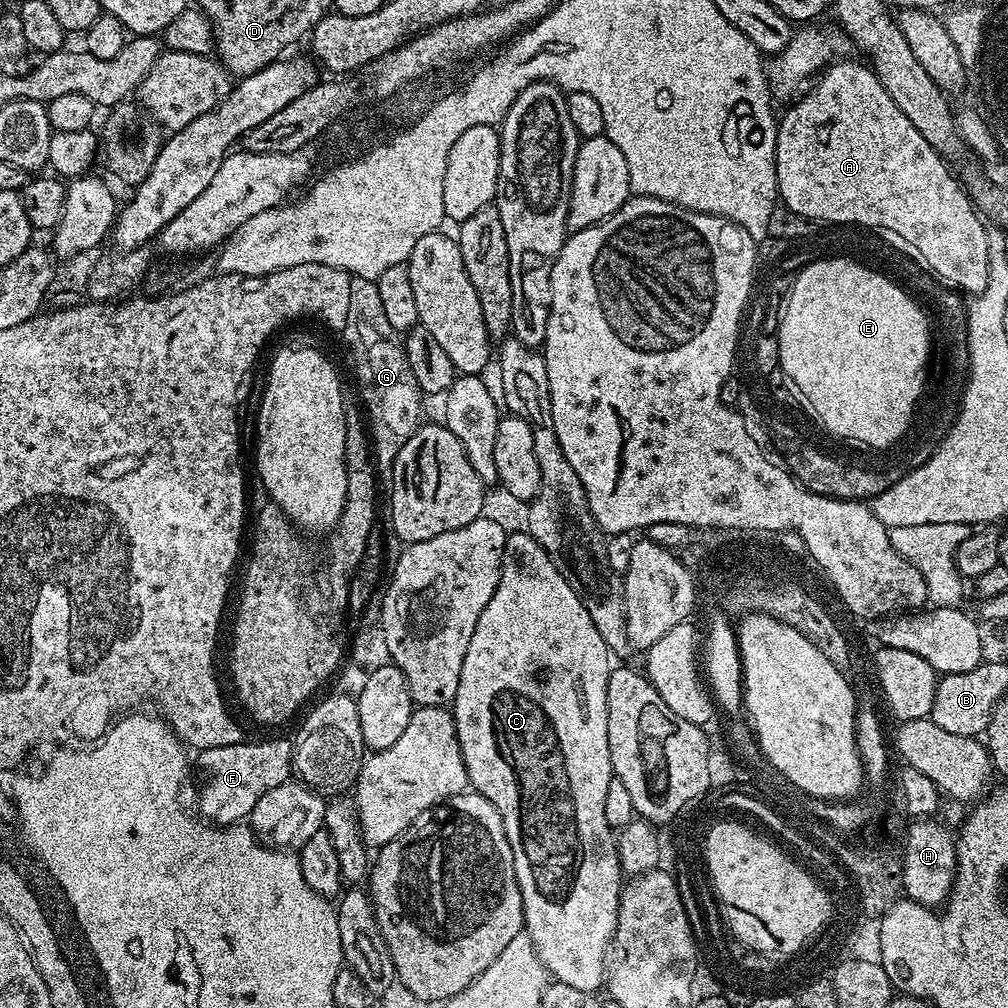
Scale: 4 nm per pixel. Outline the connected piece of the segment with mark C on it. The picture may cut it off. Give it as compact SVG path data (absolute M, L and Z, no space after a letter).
M509 531L508 540L502 550L498 590L494 590L494 598L486 602L486 610L482 610L478 626L474 626L470 646L466 646L466 659L462 661L462 678L458 678L458 694L452 699L450 711L456 723L456 733L462 758L466 762L469 785L475 792L494 802L494 810L502 814L502 826L506 830L510 850L514 854L514 870L522 894L526 934L534 942L534 950L544 963L547 975L553 981L574 986L574 990L590 993L595 993L596 987L599 984L601 987L606 980L608 950L612 946L612 935L616 929L616 911L620 905L622 887L618 840L614 835L614 829L606 822L606 786L610 786L610 782L614 779L608 745L606 706L606 686L610 671L608 659L610 659L608 647L606 642L602 642L602 634L598 634L598 626L594 626L594 618L590 618L590 610L582 606L582 598L570 586L570 582L560 571L559 564L533 536L528 535L527 531Z

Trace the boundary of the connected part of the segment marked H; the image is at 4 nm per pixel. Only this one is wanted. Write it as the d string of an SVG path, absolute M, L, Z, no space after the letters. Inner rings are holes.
M920 818L907 825L908 834L906 833L903 837L902 845L903 891L906 893L907 899L917 900L918 903L929 906L940 906L952 893L952 884L956 880L956 842L953 833L950 834L947 831L950 832L943 823L932 818Z

